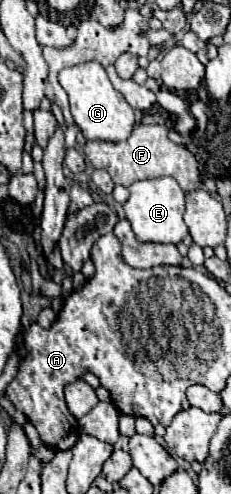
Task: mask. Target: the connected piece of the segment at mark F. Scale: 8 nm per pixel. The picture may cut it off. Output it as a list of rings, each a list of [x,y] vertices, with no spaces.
[[[137,124],[125,142],[87,140],[85,160],[91,168],[107,170],[113,182],[121,186],[131,186],[137,180],[147,180],[157,176],[173,176],[185,192],[193,192],[199,184],[197,158],[185,146],[179,146],[169,140],[165,124],[149,124],[149,126]]]

